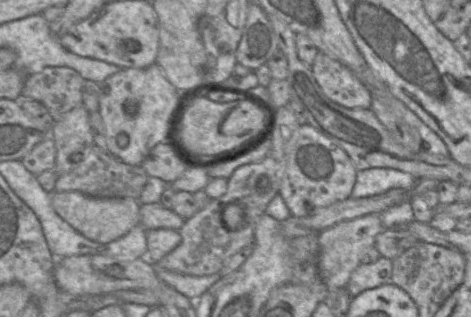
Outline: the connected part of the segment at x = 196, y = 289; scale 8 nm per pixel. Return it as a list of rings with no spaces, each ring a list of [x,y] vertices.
[[[157,265],[153,266],[156,275],[160,280],[189,299],[200,297],[221,279],[219,273],[205,276],[193,276],[168,271]]]

